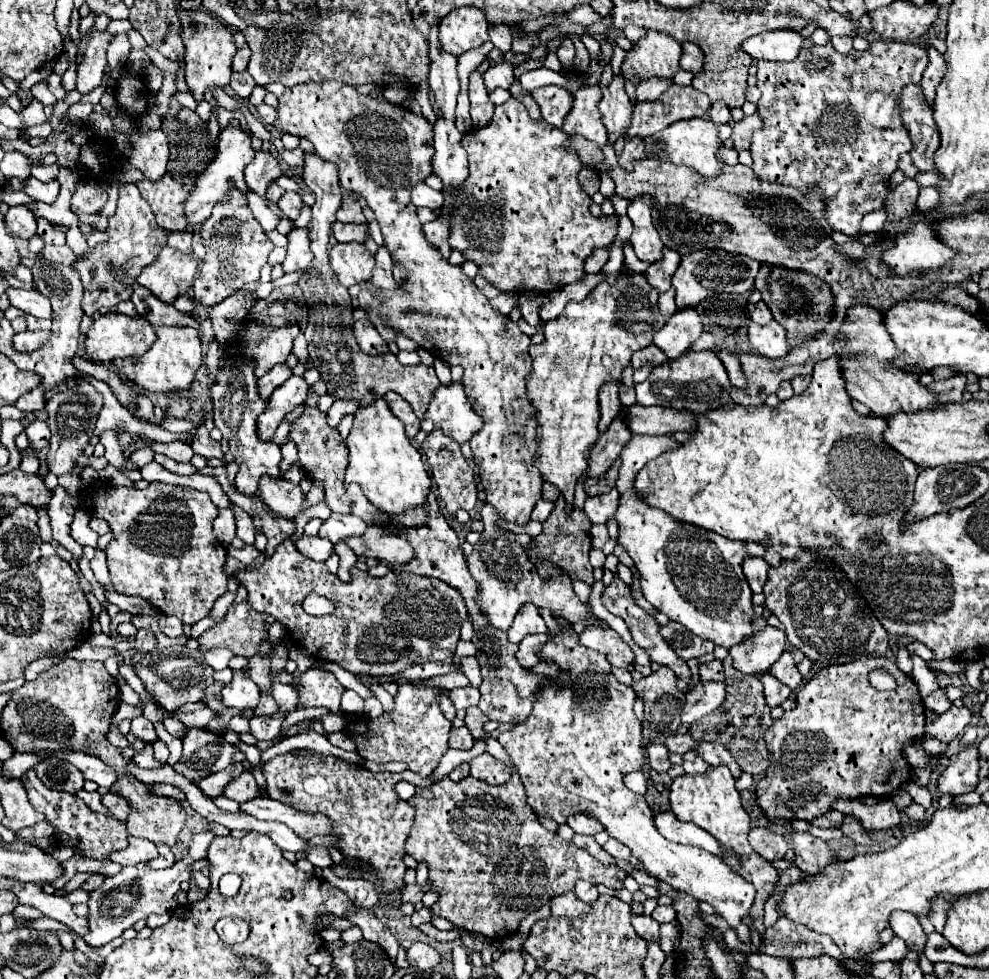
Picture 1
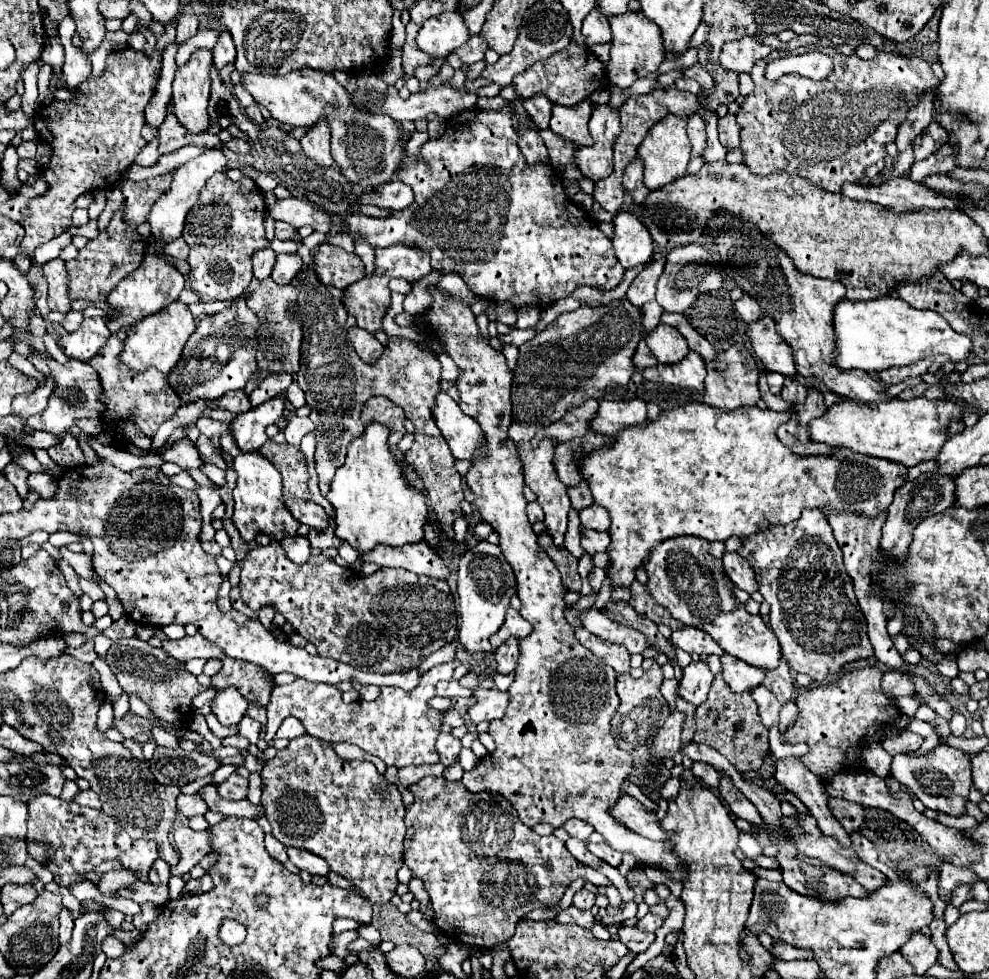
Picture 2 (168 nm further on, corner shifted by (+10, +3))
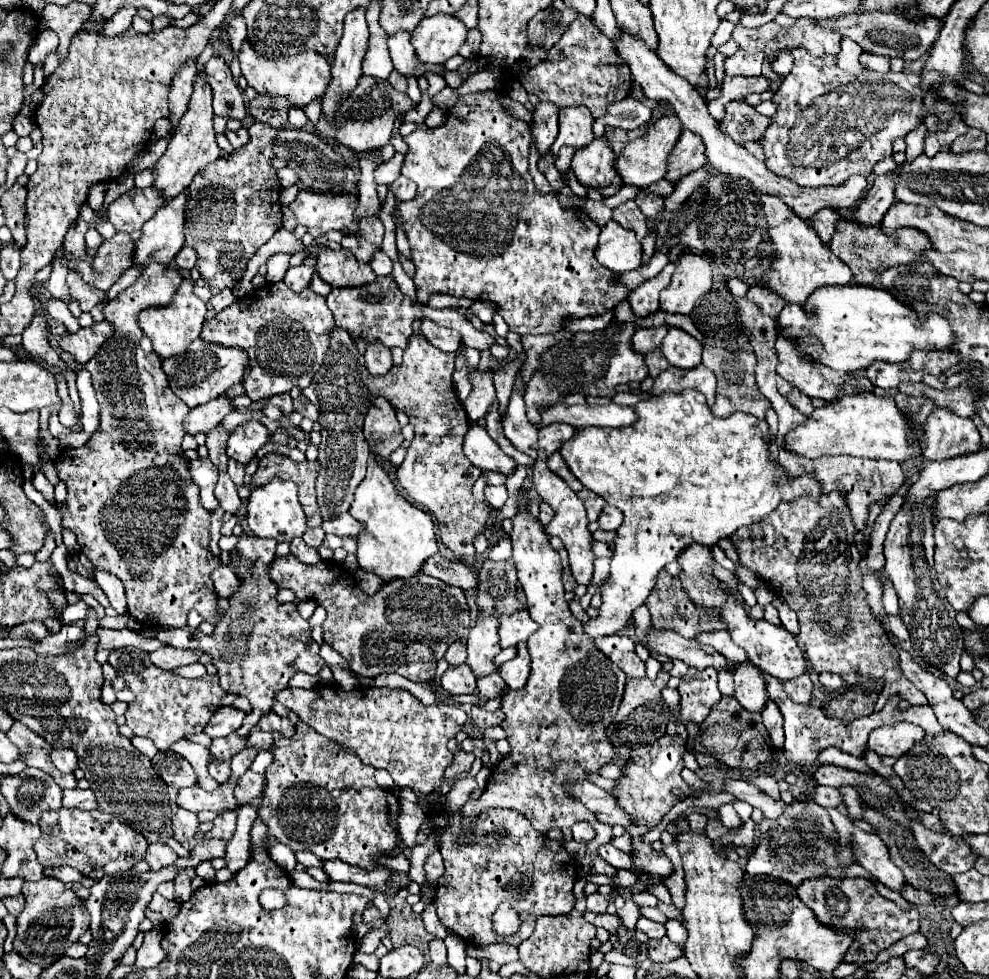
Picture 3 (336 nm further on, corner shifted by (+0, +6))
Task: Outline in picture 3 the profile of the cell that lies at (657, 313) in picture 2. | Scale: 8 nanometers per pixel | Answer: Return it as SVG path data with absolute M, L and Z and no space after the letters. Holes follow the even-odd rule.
M654 326L654 328L638 328L632 336L632 348L640 354L648 354L654 348L662 344L662 338L666 336L666 326Z

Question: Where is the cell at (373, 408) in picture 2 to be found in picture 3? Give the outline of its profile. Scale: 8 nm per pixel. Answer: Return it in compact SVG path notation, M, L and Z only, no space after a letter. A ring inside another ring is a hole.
M376 398L370 404L362 430L370 450L382 460L386 460L404 440L396 420L396 410L386 398Z

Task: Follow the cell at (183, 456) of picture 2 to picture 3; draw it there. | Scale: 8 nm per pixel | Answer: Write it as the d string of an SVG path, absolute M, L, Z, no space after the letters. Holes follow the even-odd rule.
M198 458L190 462L190 476L196 486L200 486L200 502L208 512L218 508L218 500L214 496L214 484L218 482L218 468L210 464L208 458Z

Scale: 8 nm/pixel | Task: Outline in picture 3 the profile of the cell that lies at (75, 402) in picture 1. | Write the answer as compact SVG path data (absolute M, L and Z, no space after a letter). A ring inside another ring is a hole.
M36 314L34 316L34 320L30 322L30 326L24 330L24 334L22 334L22 346L28 350L28 352L32 352L32 354L36 354L36 356L40 356L40 358L44 358L48 364L52 364L52 366L58 366L58 368L62 368L62 370L70 370L62 360L60 360L60 356L50 348L50 344L48 344L48 340L46 340L46 318L42 316L42 314Z

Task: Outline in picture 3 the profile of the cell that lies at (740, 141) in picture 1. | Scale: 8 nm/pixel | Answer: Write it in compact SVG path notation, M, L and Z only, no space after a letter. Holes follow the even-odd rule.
M732 100L726 104L726 116L720 122L720 130L736 144L746 144L748 140L760 140L770 120L772 118L758 114L756 108L744 100Z

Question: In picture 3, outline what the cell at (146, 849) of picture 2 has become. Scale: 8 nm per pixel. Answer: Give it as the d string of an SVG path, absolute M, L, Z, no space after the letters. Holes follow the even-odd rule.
M150 844L148 852L144 856L144 860L150 864L152 870L160 870L164 866L170 866L176 862L176 858L178 858L178 854L172 848L168 848L166 844Z

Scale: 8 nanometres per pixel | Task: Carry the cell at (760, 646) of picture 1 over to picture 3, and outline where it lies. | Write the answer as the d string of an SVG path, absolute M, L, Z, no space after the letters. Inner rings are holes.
M742 662L736 668L734 690L736 690L736 700L748 712L762 712L762 708L768 702L766 682L762 678L762 672L758 668L754 668L754 664L750 664L750 662Z

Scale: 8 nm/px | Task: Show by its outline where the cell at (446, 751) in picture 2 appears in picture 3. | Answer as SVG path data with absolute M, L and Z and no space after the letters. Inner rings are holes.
M458 750L456 752L456 758L454 758L454 764L446 770L444 778L446 780L462 780L462 778L468 778L468 772L472 768L472 762L474 762L474 752L464 752L464 750Z

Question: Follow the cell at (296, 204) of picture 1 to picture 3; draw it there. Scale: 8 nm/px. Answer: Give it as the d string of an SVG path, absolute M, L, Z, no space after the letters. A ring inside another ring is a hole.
M300 190L296 200L290 204L290 210L298 218L302 226L308 228L308 232L318 238L320 234L328 230L340 230L354 234L358 230L358 218L354 218L354 210L358 208L358 192L346 192L346 196L330 196L330 194L318 194L312 190Z

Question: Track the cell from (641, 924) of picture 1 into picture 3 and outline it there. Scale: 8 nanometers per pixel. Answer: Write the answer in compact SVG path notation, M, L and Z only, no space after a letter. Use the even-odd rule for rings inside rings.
M664 936L662 940L650 940L648 952L650 952L652 962L670 962L670 960L684 956L684 950L678 944L670 942L668 936Z

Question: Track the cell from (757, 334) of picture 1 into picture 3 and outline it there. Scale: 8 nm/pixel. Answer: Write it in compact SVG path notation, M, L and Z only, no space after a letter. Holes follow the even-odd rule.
M778 336L776 340L776 352L778 374L800 392L810 398L822 398L826 402L834 402L840 396L848 374L802 360L802 354L794 348L794 344L790 340L784 340L782 336Z

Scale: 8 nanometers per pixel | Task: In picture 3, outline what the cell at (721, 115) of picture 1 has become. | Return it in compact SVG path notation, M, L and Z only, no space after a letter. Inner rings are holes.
M682 130L682 136L678 138L678 144L674 146L674 152L670 152L670 168L666 168L666 180L678 182L690 172L696 172L706 164L704 156L704 142L700 136Z

